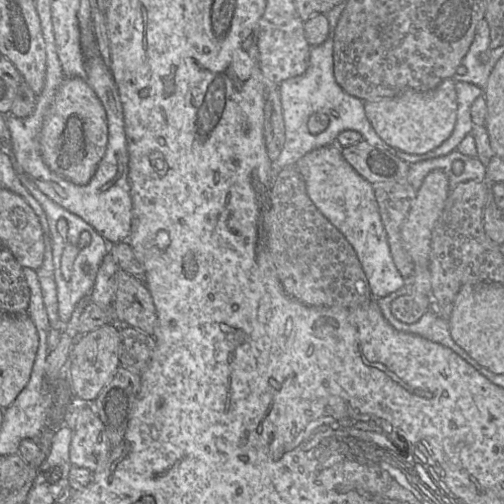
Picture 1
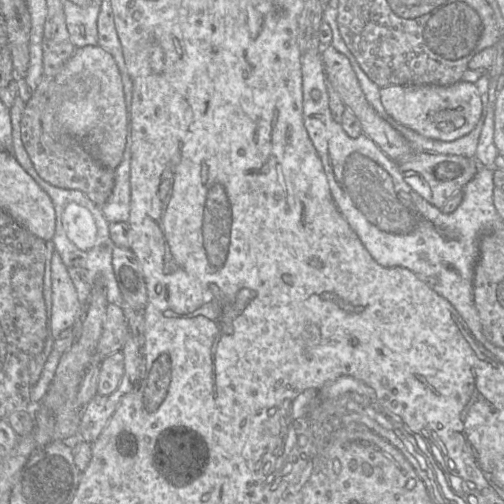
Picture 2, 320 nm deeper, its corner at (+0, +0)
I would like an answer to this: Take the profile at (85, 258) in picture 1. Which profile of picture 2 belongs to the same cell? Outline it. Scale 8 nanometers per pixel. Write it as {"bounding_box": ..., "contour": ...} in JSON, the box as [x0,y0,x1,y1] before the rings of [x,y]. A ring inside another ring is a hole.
{"bounding_box":[10,96,123,308],"contour":[[[17,96],[10,108],[12,125],[11,152],[21,167],[49,195],[54,205],[56,229],[52,240],[76,288],[79,302],[83,305],[88,299],[93,285],[102,283],[106,289],[108,303],[116,304],[122,308],[123,298],[112,267],[112,252],[115,245],[110,237],[110,224],[105,219],[101,208],[82,191],[53,186],[43,180],[36,172],[21,140],[21,119],[25,105],[26,103]]]}

